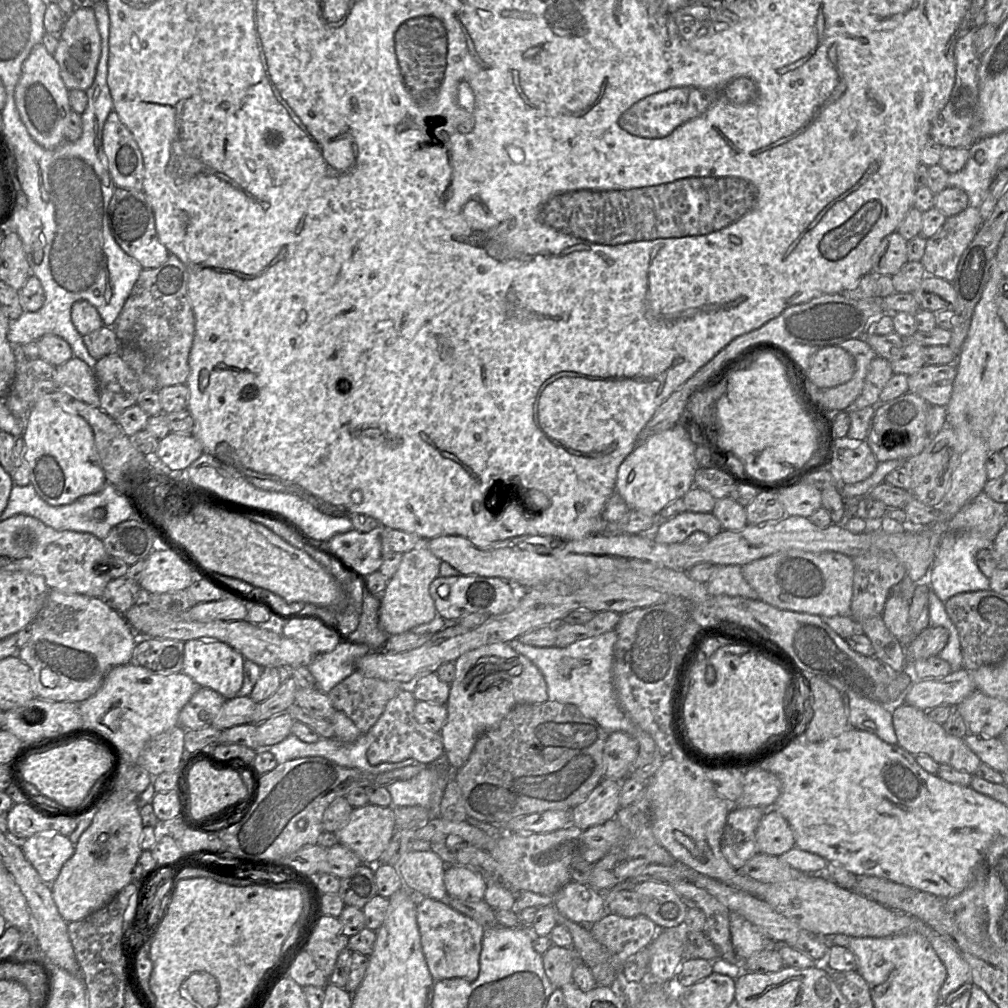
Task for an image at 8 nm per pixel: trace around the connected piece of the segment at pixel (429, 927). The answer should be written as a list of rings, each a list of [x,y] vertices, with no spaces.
[[[415,895],[415,902],[421,946],[433,979],[463,978],[468,982],[475,981],[479,975],[484,928],[475,920],[454,910],[445,901]]]

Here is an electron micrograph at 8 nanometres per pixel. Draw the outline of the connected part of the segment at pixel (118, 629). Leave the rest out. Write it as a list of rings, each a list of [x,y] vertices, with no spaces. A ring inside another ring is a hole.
[[[49,590],[46,602],[31,623],[32,636],[17,652],[17,656],[31,669],[34,676],[35,698],[53,702],[83,702],[101,687],[107,673],[114,667],[129,664],[138,635],[124,616],[103,598],[81,594],[67,594]]]

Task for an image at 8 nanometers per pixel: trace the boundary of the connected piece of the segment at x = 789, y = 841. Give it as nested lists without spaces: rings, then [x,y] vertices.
[[[766,810],[756,831],[759,853],[780,856],[795,847],[791,827],[776,810]]]

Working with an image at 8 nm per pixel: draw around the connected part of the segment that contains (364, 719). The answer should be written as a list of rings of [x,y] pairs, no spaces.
[[[355,670],[351,675],[349,675],[347,678],[345,678],[344,680],[342,680],[340,683],[338,683],[337,685],[335,685],[328,693],[326,693],[333,705],[333,707],[335,708],[336,711],[340,711],[343,712],[348,718],[350,718],[354,724],[357,726],[357,728],[360,730],[360,732],[362,734],[366,734],[369,729],[375,724],[375,722],[377,721],[377,719],[380,717],[380,715],[383,713],[385,706],[387,704],[387,702],[392,699],[400,690],[402,687],[407,687],[407,686],[402,686],[400,683],[395,682],[395,681],[389,681],[389,680],[382,680],[382,679],[378,679],[378,678],[372,678],[372,677],[367,677],[366,675],[364,675],[362,672]]]

